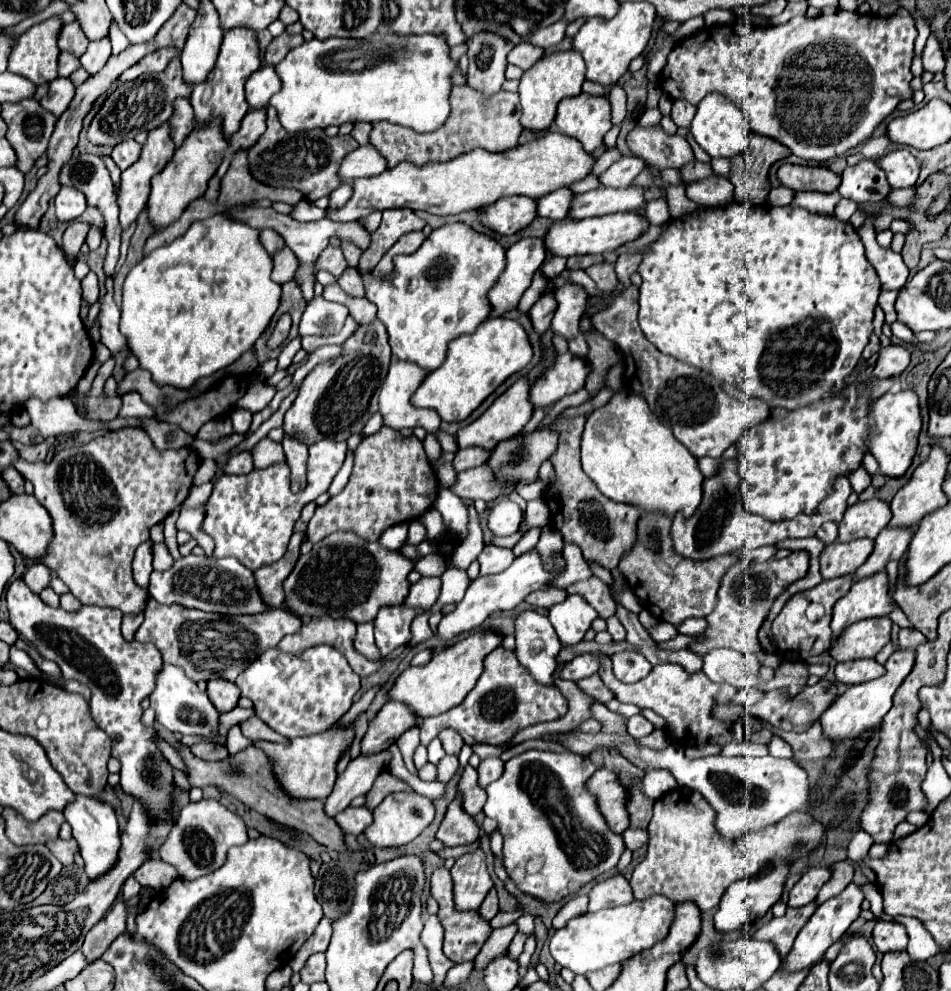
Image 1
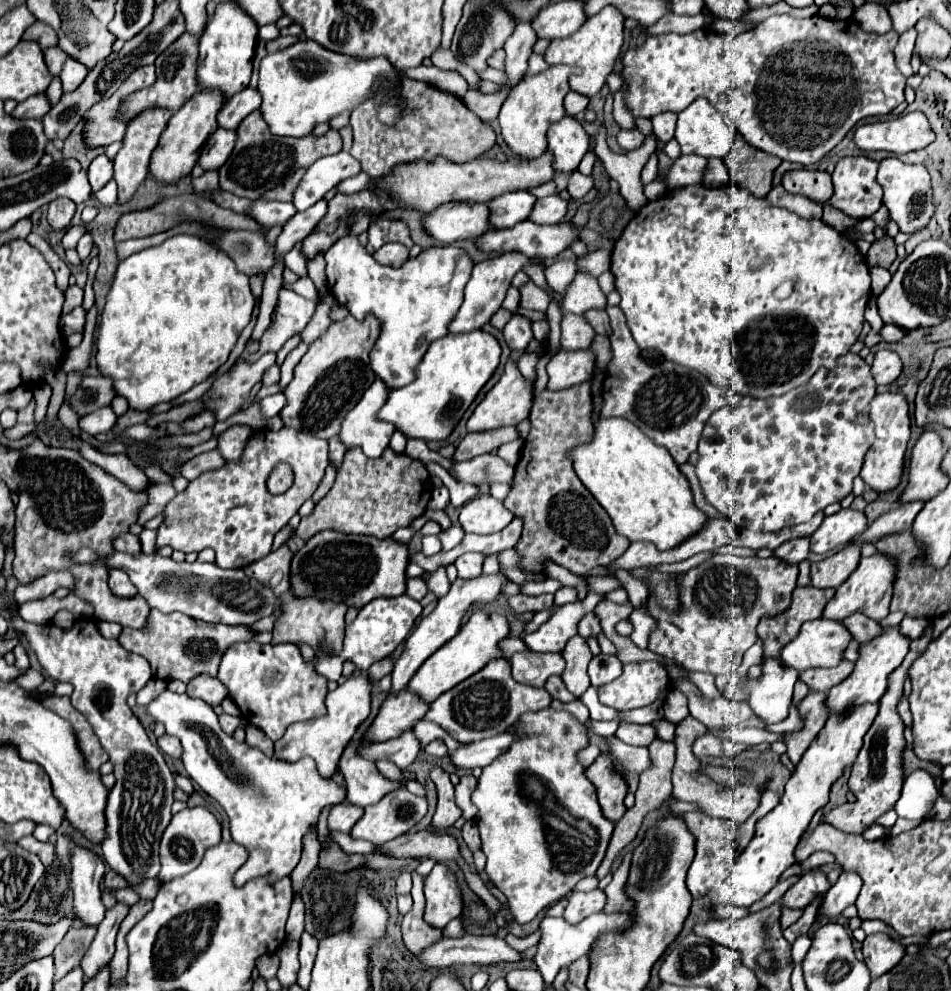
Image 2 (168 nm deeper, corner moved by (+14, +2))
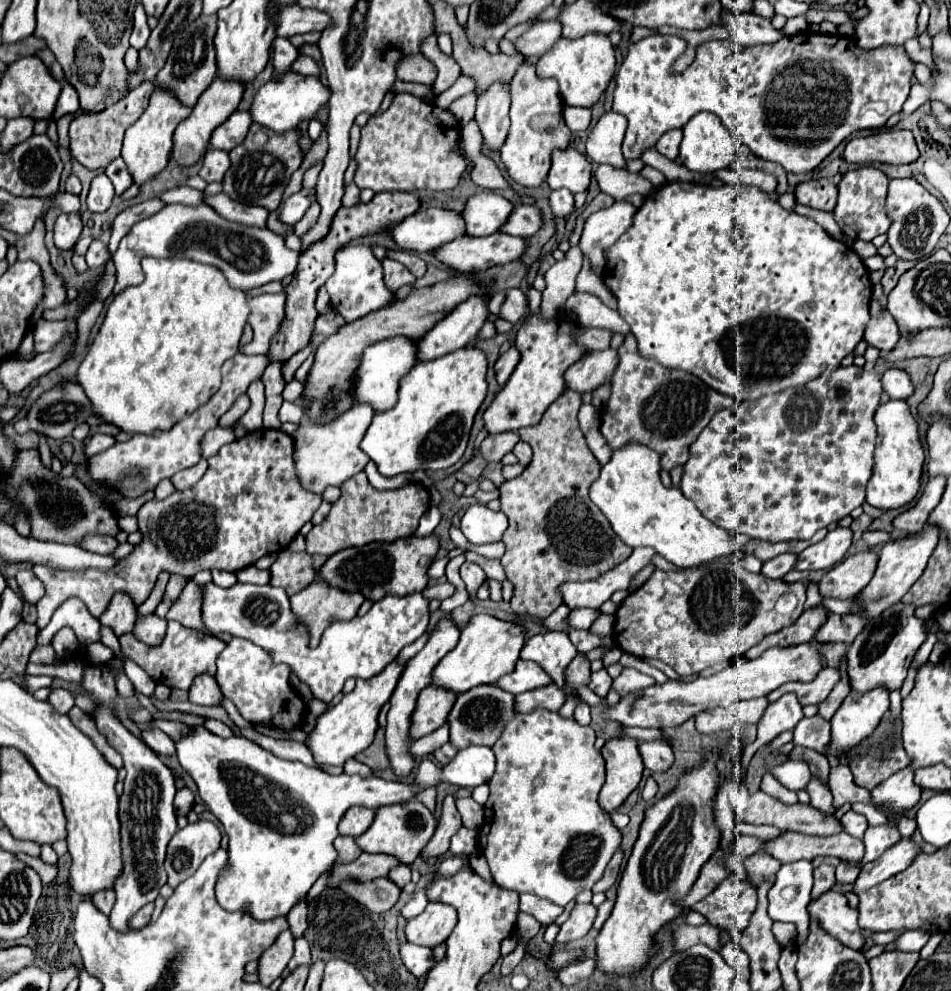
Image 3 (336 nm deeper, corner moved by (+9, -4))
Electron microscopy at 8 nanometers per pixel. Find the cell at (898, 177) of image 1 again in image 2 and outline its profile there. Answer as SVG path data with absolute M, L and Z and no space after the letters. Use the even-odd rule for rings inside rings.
M884 158L878 168L878 182L884 188L884 204L890 212L890 218L898 222L902 232L916 232L926 226L934 214L934 200L930 188L930 174L924 166L904 164L898 158Z

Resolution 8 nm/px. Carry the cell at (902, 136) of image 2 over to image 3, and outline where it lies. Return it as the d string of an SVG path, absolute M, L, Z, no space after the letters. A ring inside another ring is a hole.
M889 130L859 136L847 142L843 160L849 164L911 164L919 158L915 138L909 130Z

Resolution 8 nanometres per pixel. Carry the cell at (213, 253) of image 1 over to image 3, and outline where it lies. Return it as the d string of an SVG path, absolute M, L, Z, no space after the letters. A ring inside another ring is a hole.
M141 260L145 280L113 298L105 320L89 346L77 382L91 402L91 410L103 422L129 434L153 436L155 430L167 432L181 418L203 406L221 386L221 366L237 354L243 326L247 324L247 296L233 290L225 276L207 264L193 260Z

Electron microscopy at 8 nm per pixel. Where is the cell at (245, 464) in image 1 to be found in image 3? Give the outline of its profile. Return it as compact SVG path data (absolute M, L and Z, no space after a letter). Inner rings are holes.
M201 460L197 466L193 468L185 468L181 472L177 472L175 476L171 476L171 484L175 486L175 490L183 490L183 488L191 488L193 484L197 484L201 480L201 476L207 470L207 462Z

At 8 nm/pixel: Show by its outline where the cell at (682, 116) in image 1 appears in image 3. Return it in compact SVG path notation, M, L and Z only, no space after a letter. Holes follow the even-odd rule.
M671 130L671 132L665 132L659 142L657 142L657 150L667 156L669 160L675 160L679 156L679 144L681 144L681 138L683 138L683 132L681 130Z

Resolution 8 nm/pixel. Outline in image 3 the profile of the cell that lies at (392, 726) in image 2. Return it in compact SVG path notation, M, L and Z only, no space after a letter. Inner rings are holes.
M427 686L417 700L417 710L411 722L411 738L419 740L421 736L427 736L429 732L443 726L455 700L457 692L439 686Z

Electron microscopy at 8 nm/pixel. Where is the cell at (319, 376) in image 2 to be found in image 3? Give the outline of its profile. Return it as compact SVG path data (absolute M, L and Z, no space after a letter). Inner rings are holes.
M453 276L443 282L437 282L429 288L413 288L407 298L397 300L365 318L359 318L351 324L345 324L339 332L329 336L317 350L315 354L315 364L309 372L307 386L303 396L309 398L309 404L305 408L305 416L313 420L315 424L325 424L327 420L333 420L335 416L343 414L347 408L353 406L353 374L357 368L357 360L363 354L363 350L371 344L377 344L385 338L415 338L419 340L425 336L439 320L443 320L455 306L465 302L471 296L483 296L485 290L477 284L475 278L471 276Z

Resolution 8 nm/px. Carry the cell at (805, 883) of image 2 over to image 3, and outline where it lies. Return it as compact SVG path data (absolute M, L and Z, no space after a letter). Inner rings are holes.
M833 890L823 894L819 900L813 900L809 916L819 920L821 928L837 936L845 946L859 952L865 948L865 934L857 924L859 910L851 908L843 894Z

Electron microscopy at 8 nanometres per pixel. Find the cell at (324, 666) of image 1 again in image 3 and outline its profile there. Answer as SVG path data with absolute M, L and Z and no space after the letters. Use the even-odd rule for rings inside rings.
M231 638L217 658L215 680L219 682L223 696L231 698L231 702L247 722L275 726L291 732L299 728L307 708L299 694L291 688L289 674L291 672L287 672L285 664L273 664L271 656L267 656L267 652L263 652L261 648L255 648L255 644Z

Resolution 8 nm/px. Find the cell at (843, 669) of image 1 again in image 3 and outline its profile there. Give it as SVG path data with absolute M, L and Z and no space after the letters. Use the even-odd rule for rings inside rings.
M823 668L811 682L803 684L803 682L789 682L789 684L783 684L779 690L773 690L767 700L769 702L775 702L779 700L783 694L787 692L793 692L797 694L797 700L801 706L809 706L809 704L819 704L827 698L827 694L831 692L835 680L839 678L839 672L837 668Z

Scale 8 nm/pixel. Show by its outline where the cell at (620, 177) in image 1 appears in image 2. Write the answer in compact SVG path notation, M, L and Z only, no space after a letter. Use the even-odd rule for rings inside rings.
M574 170L572 178L568 182L568 192L570 192L572 198L582 198L586 192L592 190L592 186L594 186L594 176L592 174L586 176L586 174Z

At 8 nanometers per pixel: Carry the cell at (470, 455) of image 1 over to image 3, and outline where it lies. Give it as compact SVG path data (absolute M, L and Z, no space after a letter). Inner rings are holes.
M503 432L503 434L489 434L481 442L481 454L487 462L499 462L505 454L513 450L513 446L519 442L517 432Z

